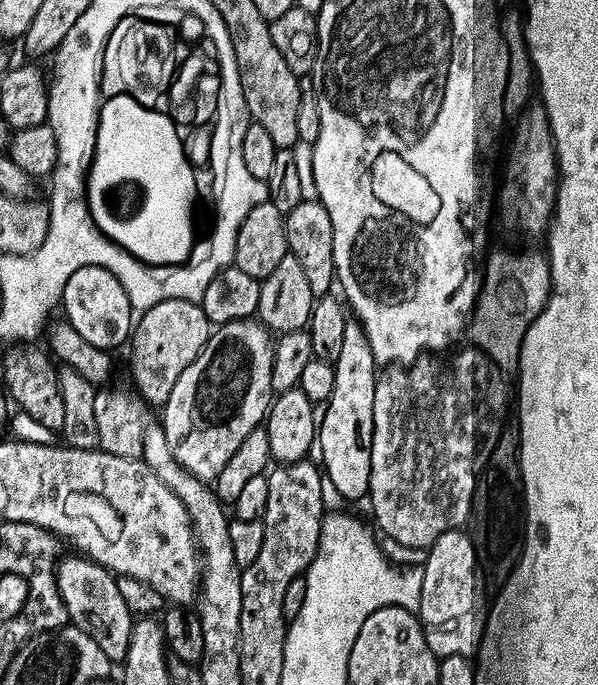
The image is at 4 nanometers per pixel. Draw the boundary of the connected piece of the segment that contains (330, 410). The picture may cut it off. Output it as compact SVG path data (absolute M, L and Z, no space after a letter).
M355 318L346 322L342 350L334 361L334 390L323 405L318 420L318 452L324 459L322 472L330 476L345 501L364 500L370 486L370 450L374 434L374 390L378 365Z

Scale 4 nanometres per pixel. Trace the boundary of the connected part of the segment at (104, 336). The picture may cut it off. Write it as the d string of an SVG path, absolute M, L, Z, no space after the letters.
M82 266L70 274L70 278L64 287L64 299L62 301L63 319L90 346L113 350L119 344L129 343L134 327L134 310L130 306L130 298L126 298L126 290L122 290L122 282L110 274L110 270L102 270L102 266Z

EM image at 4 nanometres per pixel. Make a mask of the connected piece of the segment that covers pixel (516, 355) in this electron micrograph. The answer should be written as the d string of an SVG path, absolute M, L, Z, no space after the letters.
M496 252L492 261L485 263L482 268L482 283L480 296L476 299L476 307L473 308L470 317L471 343L480 351L486 353L491 360L502 370L515 369L520 363L520 347L522 338L534 318L546 306L548 297L552 295L552 279L550 278L550 266L543 255L536 252Z

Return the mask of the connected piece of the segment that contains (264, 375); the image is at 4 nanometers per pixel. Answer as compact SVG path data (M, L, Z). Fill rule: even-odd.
M255 319L226 322L208 337L198 358L182 370L170 398L162 405L162 423L170 454L194 478L216 481L250 430L265 423L274 399L273 347L273 333Z

